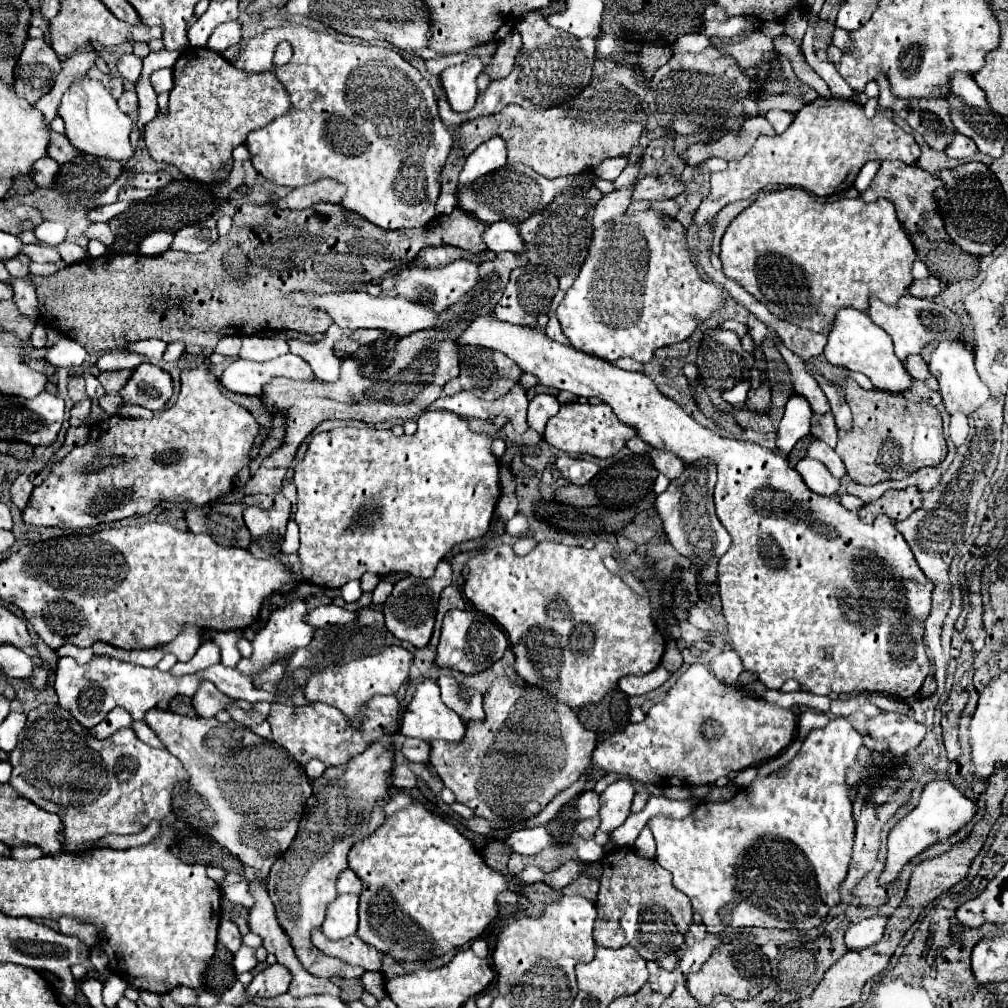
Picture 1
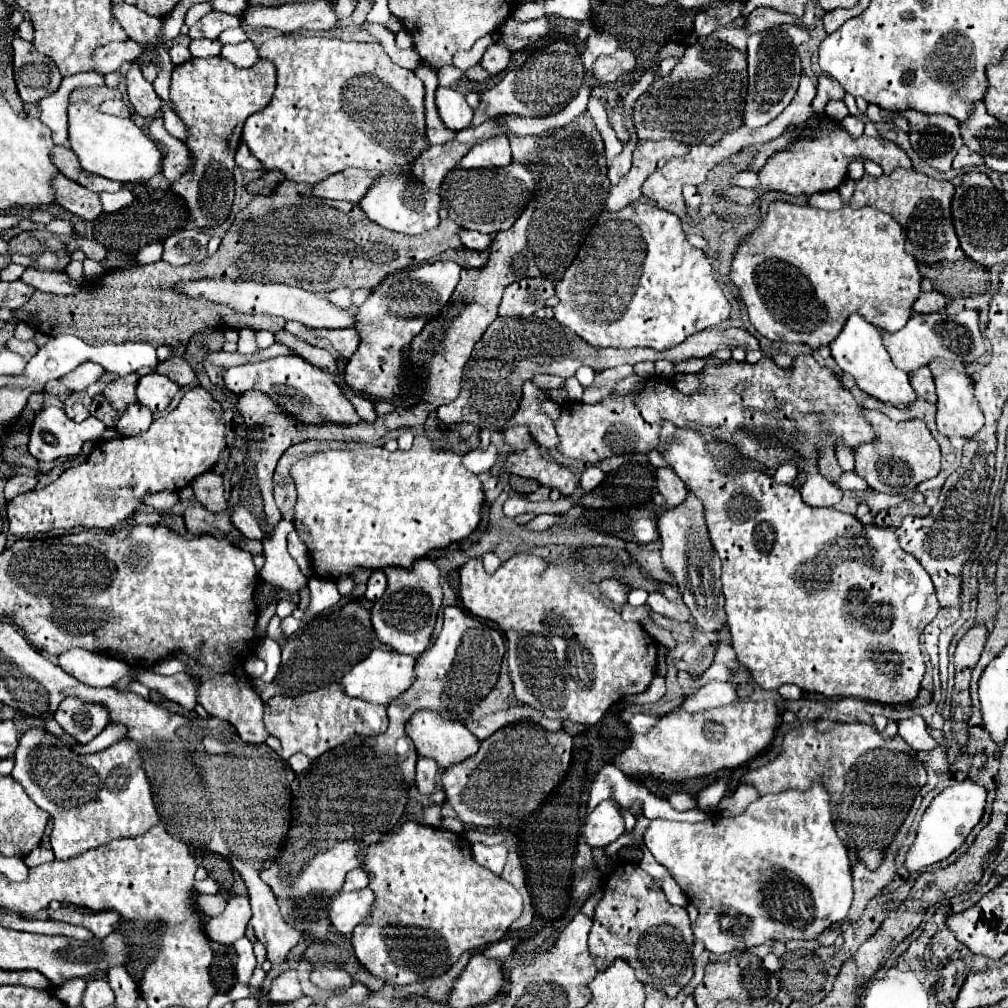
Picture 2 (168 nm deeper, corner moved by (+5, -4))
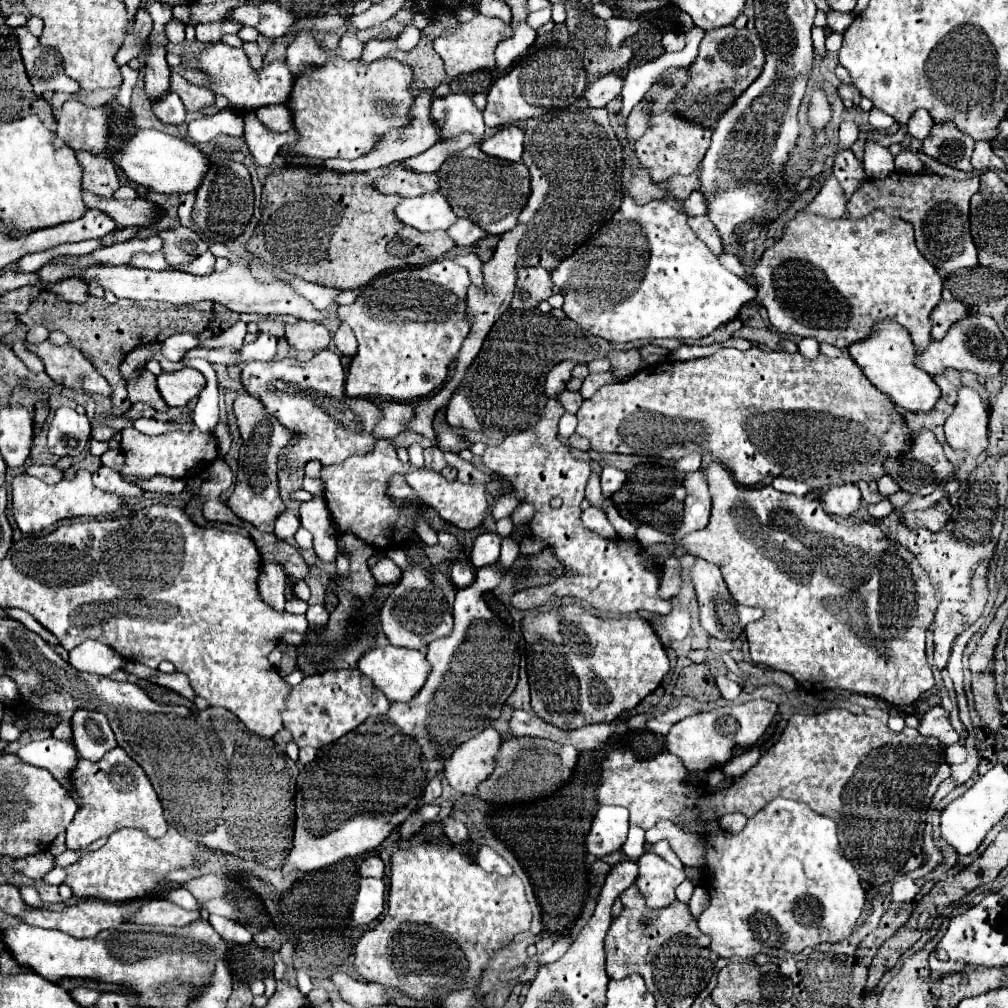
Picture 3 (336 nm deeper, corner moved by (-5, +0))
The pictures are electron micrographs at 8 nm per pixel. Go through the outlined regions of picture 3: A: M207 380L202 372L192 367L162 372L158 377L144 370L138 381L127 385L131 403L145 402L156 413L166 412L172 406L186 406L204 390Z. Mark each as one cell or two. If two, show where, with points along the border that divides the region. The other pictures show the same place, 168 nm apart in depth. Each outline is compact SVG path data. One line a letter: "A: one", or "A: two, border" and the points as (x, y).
A: two, border (157, 377), (156, 387), (161, 397), (169, 406)

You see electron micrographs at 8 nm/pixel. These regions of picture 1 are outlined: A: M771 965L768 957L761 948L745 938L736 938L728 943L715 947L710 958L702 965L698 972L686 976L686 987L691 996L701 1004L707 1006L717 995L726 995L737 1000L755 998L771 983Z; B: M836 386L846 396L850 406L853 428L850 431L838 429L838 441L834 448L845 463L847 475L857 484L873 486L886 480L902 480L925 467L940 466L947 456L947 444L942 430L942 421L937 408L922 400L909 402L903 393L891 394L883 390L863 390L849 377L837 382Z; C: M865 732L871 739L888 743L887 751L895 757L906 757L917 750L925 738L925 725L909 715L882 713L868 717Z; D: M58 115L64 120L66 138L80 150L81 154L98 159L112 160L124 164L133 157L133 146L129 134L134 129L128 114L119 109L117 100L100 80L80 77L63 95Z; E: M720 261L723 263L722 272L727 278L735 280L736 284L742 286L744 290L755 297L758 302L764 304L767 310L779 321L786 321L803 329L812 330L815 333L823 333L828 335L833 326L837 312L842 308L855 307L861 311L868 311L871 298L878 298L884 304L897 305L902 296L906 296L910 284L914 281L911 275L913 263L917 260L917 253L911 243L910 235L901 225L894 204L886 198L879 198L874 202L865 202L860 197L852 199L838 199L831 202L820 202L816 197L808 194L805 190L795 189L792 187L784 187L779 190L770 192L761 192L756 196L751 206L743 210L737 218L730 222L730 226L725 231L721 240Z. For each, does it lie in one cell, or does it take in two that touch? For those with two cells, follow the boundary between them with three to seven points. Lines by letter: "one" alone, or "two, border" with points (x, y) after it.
A: one
B: one
C: one
D: one
E: one

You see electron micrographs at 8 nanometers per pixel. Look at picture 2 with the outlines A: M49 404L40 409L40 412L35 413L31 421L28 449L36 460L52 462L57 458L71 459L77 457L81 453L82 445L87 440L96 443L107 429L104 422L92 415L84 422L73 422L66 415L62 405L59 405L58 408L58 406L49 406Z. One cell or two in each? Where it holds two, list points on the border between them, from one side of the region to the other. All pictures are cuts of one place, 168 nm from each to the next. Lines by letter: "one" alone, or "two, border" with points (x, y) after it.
A: one

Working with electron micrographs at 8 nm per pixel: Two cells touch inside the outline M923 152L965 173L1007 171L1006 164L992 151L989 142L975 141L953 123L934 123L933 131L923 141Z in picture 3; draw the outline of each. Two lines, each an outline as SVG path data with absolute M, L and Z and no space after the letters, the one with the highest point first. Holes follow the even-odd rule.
M934 123L933 131L923 141L923 152L946 166L974 173L971 164L975 140L953 123Z
M975 141L971 164L976 174L986 171L1007 171L1006 164L992 151L991 144L986 141Z

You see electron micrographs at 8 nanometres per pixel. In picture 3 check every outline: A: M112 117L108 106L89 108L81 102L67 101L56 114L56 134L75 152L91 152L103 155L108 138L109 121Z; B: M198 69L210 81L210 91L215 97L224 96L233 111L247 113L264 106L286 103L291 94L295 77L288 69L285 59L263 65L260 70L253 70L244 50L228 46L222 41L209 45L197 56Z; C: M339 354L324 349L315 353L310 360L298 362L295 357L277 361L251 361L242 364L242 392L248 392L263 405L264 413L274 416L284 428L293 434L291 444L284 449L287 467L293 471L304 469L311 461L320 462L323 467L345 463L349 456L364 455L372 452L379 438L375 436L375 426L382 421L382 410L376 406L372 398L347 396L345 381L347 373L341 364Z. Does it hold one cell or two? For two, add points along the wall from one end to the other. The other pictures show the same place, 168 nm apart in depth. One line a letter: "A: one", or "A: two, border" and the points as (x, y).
A: one
B: one
C: one

